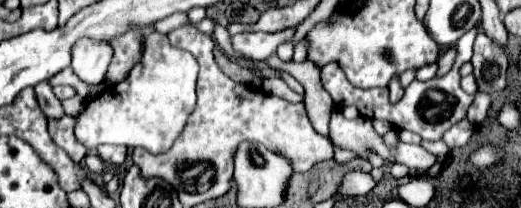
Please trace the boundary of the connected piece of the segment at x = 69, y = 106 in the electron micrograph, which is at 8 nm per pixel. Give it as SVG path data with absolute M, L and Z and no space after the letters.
M80 95L62 101L62 107L64 107L64 111L66 111L70 117L78 117L78 115L84 111L84 105L86 105L86 99L80 97Z

